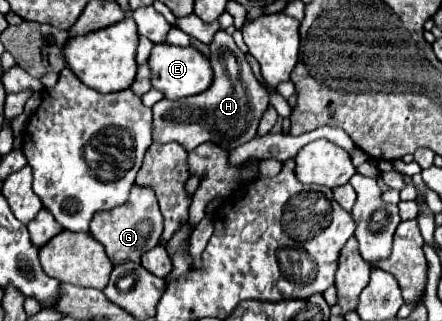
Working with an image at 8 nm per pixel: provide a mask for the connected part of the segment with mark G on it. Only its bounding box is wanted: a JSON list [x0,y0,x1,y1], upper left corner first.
[89,185,163,265]

